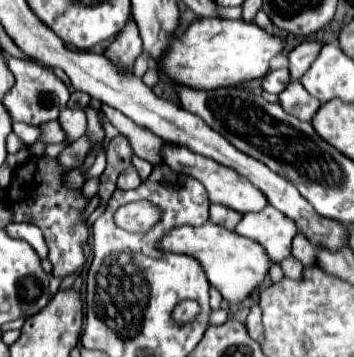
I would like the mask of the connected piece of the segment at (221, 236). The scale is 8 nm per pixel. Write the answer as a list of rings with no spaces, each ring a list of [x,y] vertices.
[[[206,222],[200,228],[194,228],[194,226],[174,228],[160,240],[158,248],[164,252],[188,254],[196,258],[202,264],[208,282],[222,294],[224,300],[232,304],[244,302],[256,288],[260,288],[266,274],[270,272],[270,266],[274,264],[258,242],[244,238],[236,232],[230,232],[222,226],[214,226],[212,222]]]

